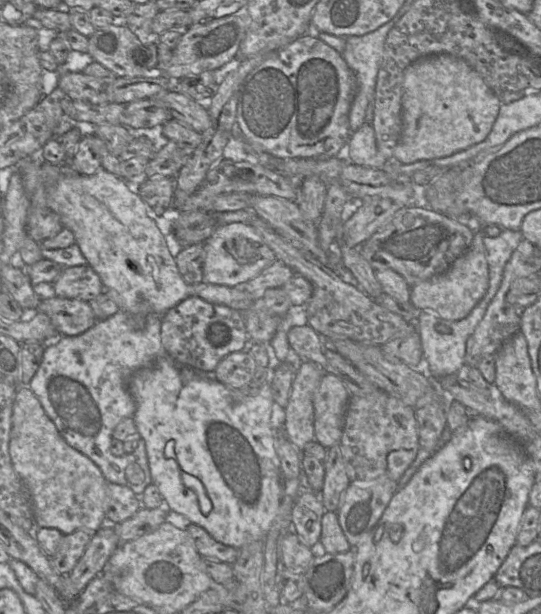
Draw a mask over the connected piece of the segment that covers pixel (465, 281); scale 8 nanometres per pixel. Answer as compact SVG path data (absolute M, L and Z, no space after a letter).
M477 230L470 248L442 274L411 287L410 301L419 310L430 310L442 319L458 321L470 314L489 287L489 268L485 257L483 231Z

